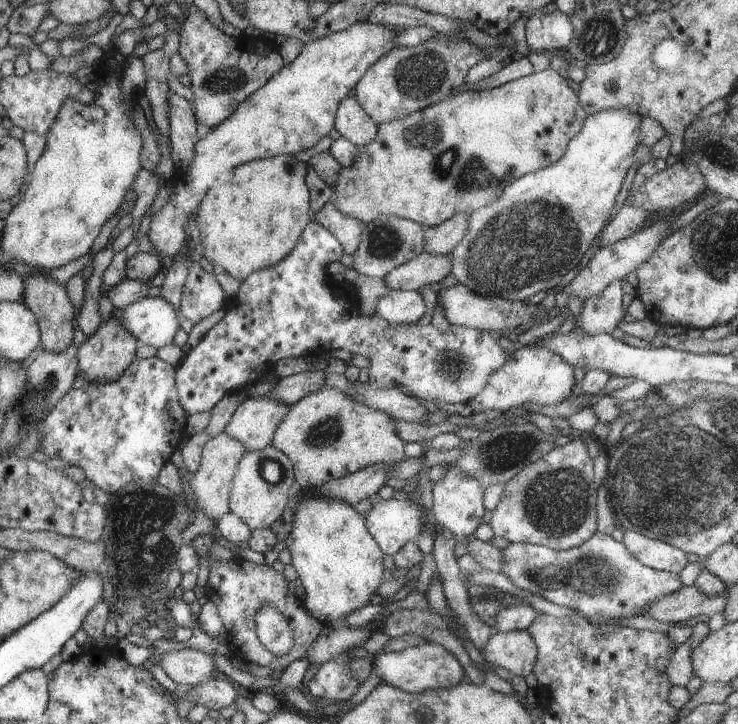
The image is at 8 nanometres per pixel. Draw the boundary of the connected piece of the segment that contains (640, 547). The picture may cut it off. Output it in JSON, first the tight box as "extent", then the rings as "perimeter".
{"extent":[622,531,688,573],"perimeter":[[[624,531],[622,542],[633,557],[655,571],[679,573],[688,564],[681,550],[632,531]]]}

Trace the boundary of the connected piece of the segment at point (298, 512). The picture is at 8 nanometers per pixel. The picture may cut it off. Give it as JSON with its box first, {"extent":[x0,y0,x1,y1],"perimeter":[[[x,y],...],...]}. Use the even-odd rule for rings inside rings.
{"extent":[284,496,382,624],"perimeter":[[[309,496],[301,500],[299,506],[295,508],[294,520],[294,528],[284,542],[289,552],[291,565],[297,572],[304,590],[303,606],[307,608],[311,618],[321,621],[322,624],[342,623],[345,615],[363,606],[363,600],[367,604],[369,596],[381,584],[382,550],[377,548],[378,544],[366,528],[363,516],[355,512],[352,506],[343,500],[335,500],[335,498],[323,500],[323,496]]]}

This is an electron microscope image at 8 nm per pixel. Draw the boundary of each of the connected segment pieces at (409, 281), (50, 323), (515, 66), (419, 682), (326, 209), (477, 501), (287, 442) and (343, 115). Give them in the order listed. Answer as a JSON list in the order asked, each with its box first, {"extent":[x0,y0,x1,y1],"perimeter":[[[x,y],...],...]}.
[{"extent":[383,254,451,291],"perimeter":[[[425,254],[415,256],[415,259],[393,268],[383,276],[383,284],[387,290],[417,291],[425,285],[431,285],[443,280],[449,275],[451,256]]]},{"extent":[21,274,73,352],"perimeter":[[[29,274],[27,278],[23,278],[22,282],[23,298],[21,302],[34,313],[34,316],[38,317],[39,329],[42,332],[42,350],[45,350],[45,352],[65,351],[73,339],[73,305],[71,305],[65,286],[55,282],[55,280],[45,278],[42,274]]]},{"extent":[450,56,534,96],"perimeter":[[[515,56],[512,59],[506,61],[501,70],[497,70],[494,74],[487,76],[484,80],[477,83],[464,83],[458,88],[455,88],[450,92],[451,96],[459,94],[459,92],[479,92],[485,88],[491,89],[501,84],[510,82],[513,79],[517,79],[527,74],[532,74],[534,72],[531,62],[528,58],[523,56]]]},{"extent":[371,642,464,694],"perimeter":[[[425,642],[397,652],[378,652],[371,656],[373,672],[381,679],[381,683],[389,684],[405,693],[419,694],[429,688],[433,690],[451,688],[464,678],[464,671],[455,656],[434,643]]]},{"extent":[313,199,361,255],"perimeter":[[[331,199],[323,204],[323,208],[319,208],[319,212],[313,214],[313,219],[337,238],[343,246],[343,254],[351,255],[355,252],[360,242],[361,225],[355,218],[343,216],[333,206]]]},{"extent":[431,468,486,539],"perimeter":[[[449,468],[431,488],[433,500],[431,512],[436,526],[449,530],[458,539],[473,536],[473,530],[479,526],[481,516],[483,516],[485,504],[481,504],[481,496],[485,495],[485,491],[486,488],[475,478],[467,476],[465,472],[457,470],[457,468]]]},{"extent":[271,387,404,490],"perimeter":[[[322,387],[290,406],[271,446],[293,462],[294,487],[306,490],[367,466],[403,464],[404,442],[395,436],[392,419],[385,412],[357,404],[344,392]]]},{"extent":[335,96,377,147],"perimeter":[[[347,96],[341,102],[335,116],[335,130],[355,147],[371,143],[375,139],[377,125],[359,106],[355,96]]]}]

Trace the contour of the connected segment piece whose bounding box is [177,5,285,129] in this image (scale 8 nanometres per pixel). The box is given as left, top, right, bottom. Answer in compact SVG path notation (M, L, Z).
M193 5L180 28L177 54L189 68L187 75L193 96L191 110L195 124L209 129L218 127L247 96L258 91L285 66L277 47L265 36L247 33L229 38Z

